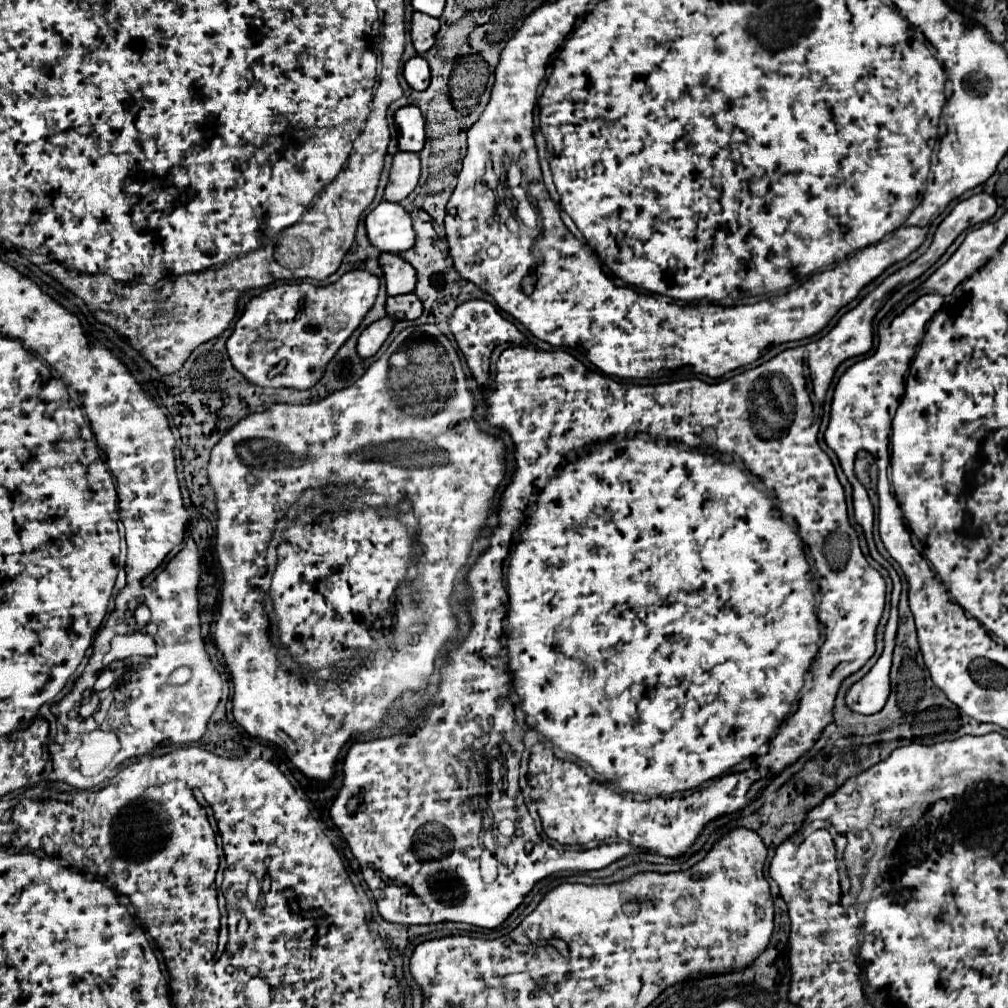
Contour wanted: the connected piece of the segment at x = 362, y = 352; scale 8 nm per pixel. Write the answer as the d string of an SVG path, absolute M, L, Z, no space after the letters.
M390 317L378 319L374 321L370 327L366 327L358 339L358 355L360 357L372 357L378 353L378 349L382 347L382 343L386 341L386 337L390 335L394 327L394 321Z

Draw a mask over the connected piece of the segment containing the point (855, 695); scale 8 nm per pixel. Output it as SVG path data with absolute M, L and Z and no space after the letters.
M888 623L886 625L886 645L884 653L872 667L872 671L862 677L856 685L846 695L846 705L862 715L874 715L878 713L890 695L890 667L892 667L892 653L894 653L894 639L896 639L896 629L898 623Z

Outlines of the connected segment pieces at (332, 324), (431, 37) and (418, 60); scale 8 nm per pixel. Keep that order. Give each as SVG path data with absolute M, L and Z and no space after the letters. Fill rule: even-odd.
M354 269L326 287L286 283L262 291L248 301L226 341L226 351L234 369L240 371L248 383L260 387L290 387L298 391L314 387L318 379L322 379L330 359L372 309L378 289L380 279L376 275L364 269ZM282 361L288 361L286 371L290 371L290 377L268 377L268 373Z
M418 11L412 15L410 35L412 35L412 43L420 55L426 53L434 45L438 29L440 29L440 21L436 17L430 17L430 15L418 13Z
M412 57L406 65L404 65L404 77L408 81L408 85L416 91L424 91L430 83L430 67L426 63L424 57Z

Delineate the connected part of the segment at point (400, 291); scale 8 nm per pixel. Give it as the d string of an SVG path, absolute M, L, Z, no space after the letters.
M382 253L380 265L382 265L384 277L386 277L388 295L404 295L404 293L414 291L414 287L416 287L416 271L400 255Z

